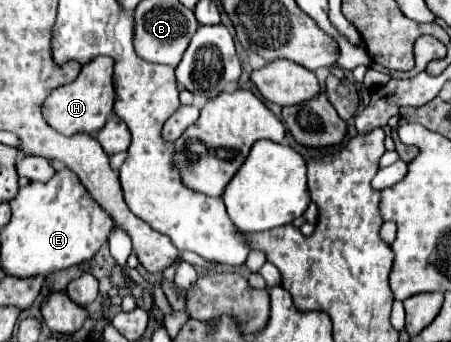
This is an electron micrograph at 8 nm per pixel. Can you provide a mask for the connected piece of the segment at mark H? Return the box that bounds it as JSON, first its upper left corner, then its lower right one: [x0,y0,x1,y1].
[45,55,113,135]

